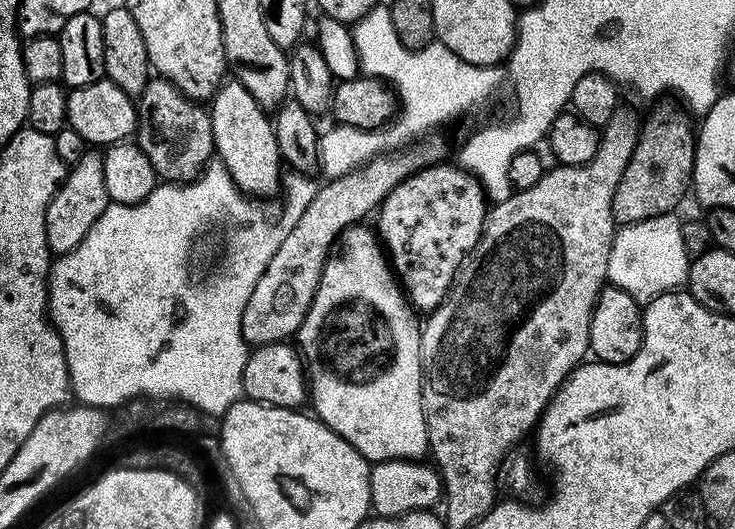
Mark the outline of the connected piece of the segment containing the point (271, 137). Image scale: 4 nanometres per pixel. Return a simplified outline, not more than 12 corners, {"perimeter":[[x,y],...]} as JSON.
{"perimeter":[[235,78],[210,101],[216,152],[237,188],[282,188],[269,113]]}

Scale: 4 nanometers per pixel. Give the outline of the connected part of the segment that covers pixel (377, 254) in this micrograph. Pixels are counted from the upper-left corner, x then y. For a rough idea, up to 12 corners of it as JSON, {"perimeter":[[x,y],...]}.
{"perimeter":[[364,222],[294,340],[369,462],[429,455],[417,313]]}

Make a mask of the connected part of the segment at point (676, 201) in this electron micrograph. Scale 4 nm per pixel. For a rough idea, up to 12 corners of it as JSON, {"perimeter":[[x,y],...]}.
{"perimeter":[[664,110],[637,135],[611,214],[669,215],[691,191],[694,130]]}

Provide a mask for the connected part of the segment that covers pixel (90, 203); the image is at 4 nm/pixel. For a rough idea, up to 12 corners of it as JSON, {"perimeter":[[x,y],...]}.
{"perimeter":[[103,155],[67,169],[46,210],[48,251],[72,252],[109,203]]}

